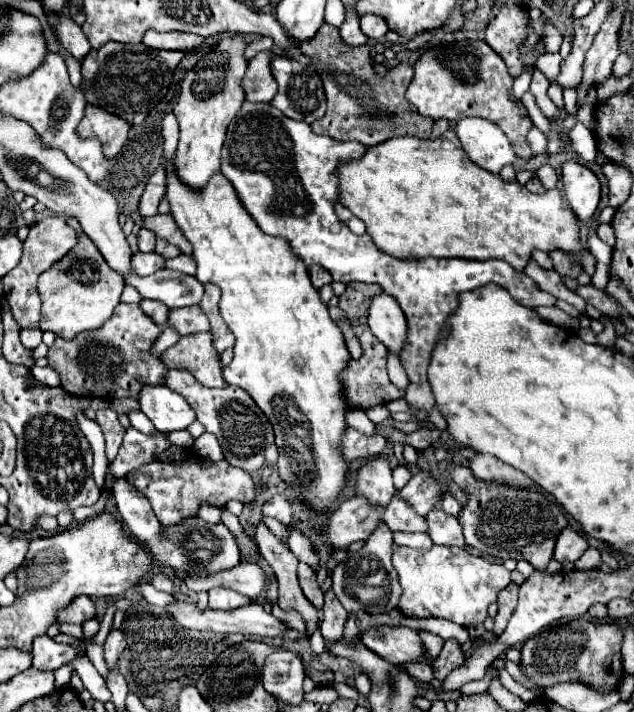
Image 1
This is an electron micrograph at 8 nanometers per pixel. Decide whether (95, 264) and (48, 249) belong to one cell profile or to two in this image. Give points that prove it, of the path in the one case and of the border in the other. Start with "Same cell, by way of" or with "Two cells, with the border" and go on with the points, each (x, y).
Two cells, with the border (47, 270), (59, 259), (68, 255), (74, 246), (77, 246), (78, 238)

